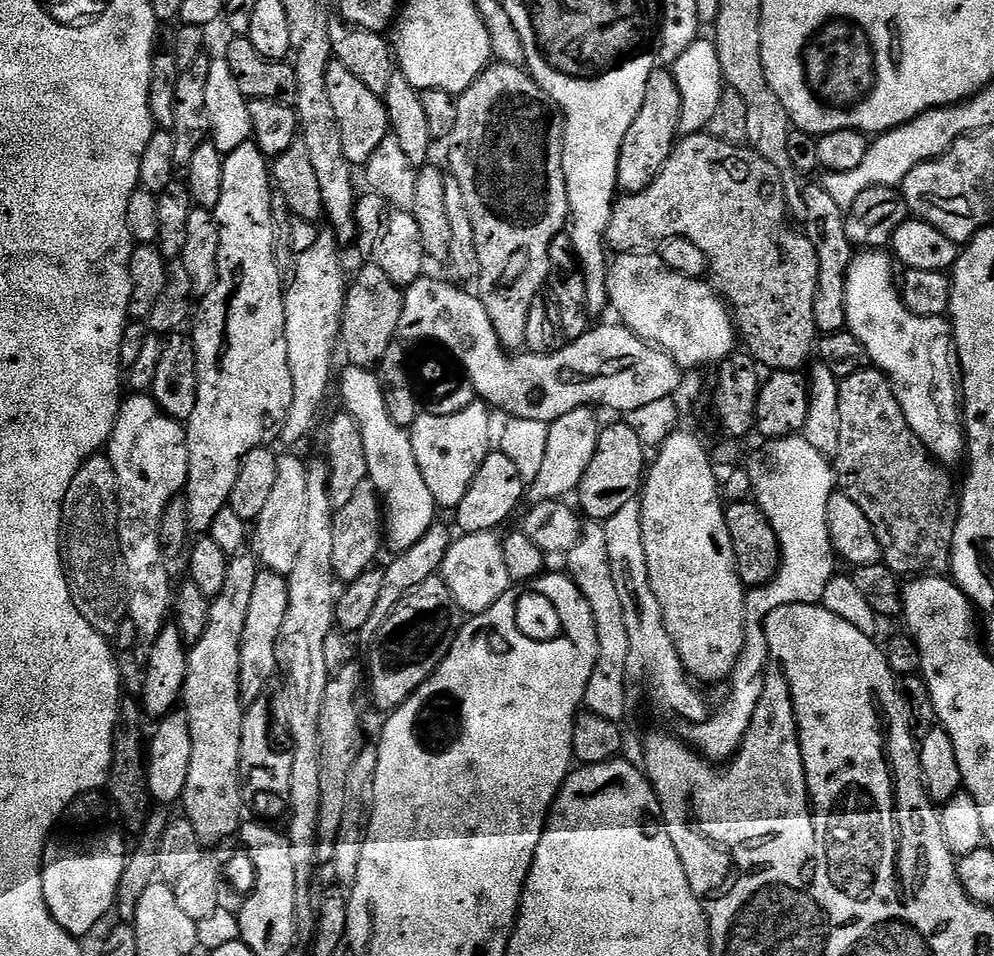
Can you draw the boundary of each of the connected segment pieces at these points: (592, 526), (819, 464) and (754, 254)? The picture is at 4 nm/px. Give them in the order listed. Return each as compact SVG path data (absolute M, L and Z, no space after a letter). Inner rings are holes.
M585 521L580 535L577 535L576 545L568 549L566 559L568 559L567 575L571 576L580 593L586 598L598 634L600 653L588 679L583 703L602 718L623 721L623 716L628 712L628 631L622 610L622 598L618 598L618 586L614 586L614 574L610 570L610 553L606 550L606 532L603 523Z
M802 434L795 436L782 436L778 440L771 441L767 445L768 461L765 464L751 465L752 491L754 502L766 514L770 526L780 543L780 567L777 568L775 576L762 584L753 587L744 598L744 648L740 652L735 665L732 667L730 685L732 693L722 706L728 715L728 744L734 750L739 749L740 743L744 741L744 735L750 730L750 722L754 718L754 710L758 710L758 702L762 698L764 689L764 675L768 669L768 643L764 633L764 620L774 610L791 604L820 604L823 598L826 584L833 576L837 575L837 557L832 550L832 539L826 522L826 506L830 502L833 492L837 491L836 474L829 457L822 455Z
M707 131L695 132L693 136L684 136L677 139L676 147L673 148L666 166L660 172L660 176L654 178L654 182L650 182L650 186L646 186L646 190L621 195L613 203L606 244L616 254L652 250L663 244L665 240L675 236L681 236L697 244L702 250L702 254L706 254L711 283L722 297L724 303L728 305L732 313L734 327L739 339L742 341L743 347L755 358L756 363L765 369L778 372L794 372L803 369L805 367L804 363L806 363L805 365L809 363L808 355L811 352L813 355L814 345L818 340L816 323L814 322L814 298L818 290L818 254L814 250L812 239L807 234L803 231L795 232L788 225L788 204L784 201L784 196L780 193L781 191L777 190L775 186L768 188L768 193L762 193L761 184L767 181L772 182L774 185L779 185L781 183L780 171L770 162L763 160L757 152L753 152L751 147L731 144L725 140L718 139L717 136L709 136Z

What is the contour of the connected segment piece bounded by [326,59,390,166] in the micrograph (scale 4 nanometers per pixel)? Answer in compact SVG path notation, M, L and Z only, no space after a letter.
M335 59L326 70L326 94L330 94L334 118L338 118L338 130L342 130L342 150L346 150L346 158L353 166L367 164L370 154L374 154L390 135L388 111L382 97L374 94L374 90L368 89L359 78L354 78L354 74Z

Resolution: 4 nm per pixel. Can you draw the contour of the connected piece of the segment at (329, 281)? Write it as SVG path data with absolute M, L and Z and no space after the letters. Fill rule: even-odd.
M330 230L324 233L296 260L296 273L286 284L284 309L286 310L286 354L290 358L290 378L294 378L294 402L286 414L286 422L278 437L279 443L300 444L312 432L320 407L328 394L328 386L333 385L332 355L338 352L340 340L340 320L344 316L344 293L346 291L346 265L342 259L342 245Z

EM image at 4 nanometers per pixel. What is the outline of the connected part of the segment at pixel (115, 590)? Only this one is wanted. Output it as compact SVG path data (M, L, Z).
M97 454L74 474L70 490L64 499L64 521L60 524L60 555L64 557L64 573L68 579L68 589L74 606L105 638L115 637L117 630L128 614L128 591L124 585L124 559L120 553L120 497L116 494L116 475L107 455Z

